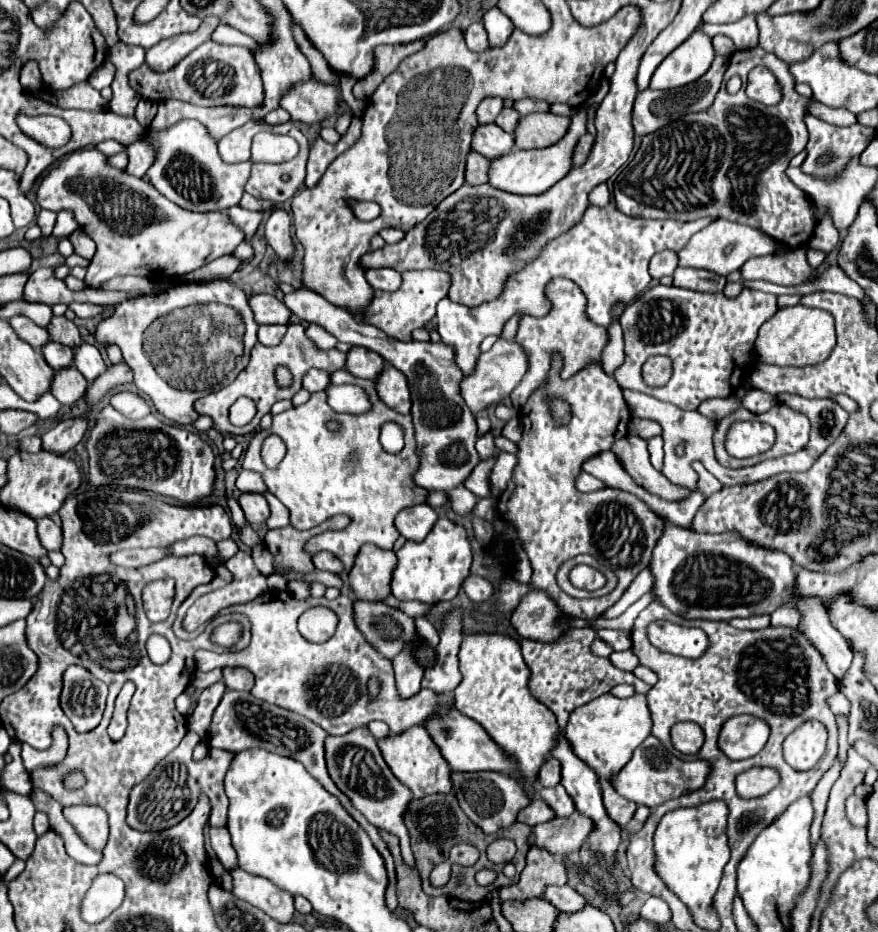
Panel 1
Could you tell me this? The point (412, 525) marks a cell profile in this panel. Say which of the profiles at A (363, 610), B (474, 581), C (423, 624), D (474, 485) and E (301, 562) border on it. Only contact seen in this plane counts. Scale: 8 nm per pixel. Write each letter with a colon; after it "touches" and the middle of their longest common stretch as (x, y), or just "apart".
A: apart
B: apart
C: apart
D: apart
E: apart

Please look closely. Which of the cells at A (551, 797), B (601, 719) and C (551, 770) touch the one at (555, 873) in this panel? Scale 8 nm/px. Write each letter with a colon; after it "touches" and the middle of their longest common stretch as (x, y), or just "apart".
A: apart
B: apart
C: apart

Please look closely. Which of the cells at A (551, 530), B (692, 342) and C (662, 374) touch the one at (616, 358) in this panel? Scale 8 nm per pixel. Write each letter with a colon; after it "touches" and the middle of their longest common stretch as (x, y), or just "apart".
A: touches (605, 371)
B: touches (624, 346)
C: apart

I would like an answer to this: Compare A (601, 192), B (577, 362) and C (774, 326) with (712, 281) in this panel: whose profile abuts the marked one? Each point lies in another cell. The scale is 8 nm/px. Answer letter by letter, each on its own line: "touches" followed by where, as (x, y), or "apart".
A: apart
B: apart
C: apart

